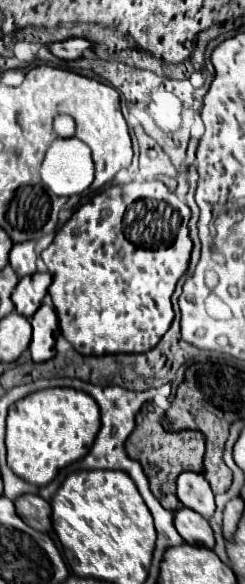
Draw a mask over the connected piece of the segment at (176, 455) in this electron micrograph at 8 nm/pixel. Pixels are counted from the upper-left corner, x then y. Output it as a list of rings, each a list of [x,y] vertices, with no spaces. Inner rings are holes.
[[[145,404],[141,408],[141,412],[135,418],[135,430],[131,432],[131,436],[127,438],[127,454],[135,460],[139,460],[139,464],[143,466],[145,474],[149,476],[149,484],[151,484],[151,492],[155,494],[155,498],[161,502],[163,508],[175,512],[179,506],[179,500],[175,496],[175,480],[181,472],[191,470],[191,472],[201,472],[203,466],[203,452],[205,452],[205,440],[203,434],[193,432],[193,430],[183,430],[183,432],[165,432],[161,426],[161,416],[159,416],[159,408]]]

